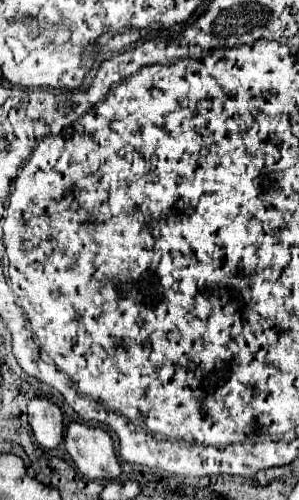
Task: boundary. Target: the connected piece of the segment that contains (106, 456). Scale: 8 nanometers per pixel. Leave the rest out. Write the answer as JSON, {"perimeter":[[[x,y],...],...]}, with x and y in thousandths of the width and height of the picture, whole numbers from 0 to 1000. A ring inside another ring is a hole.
{"perimeter":[[[231,846],[211,886],[278,954],[351,962],[405,954],[411,938],[358,862],[278,846]]]}

